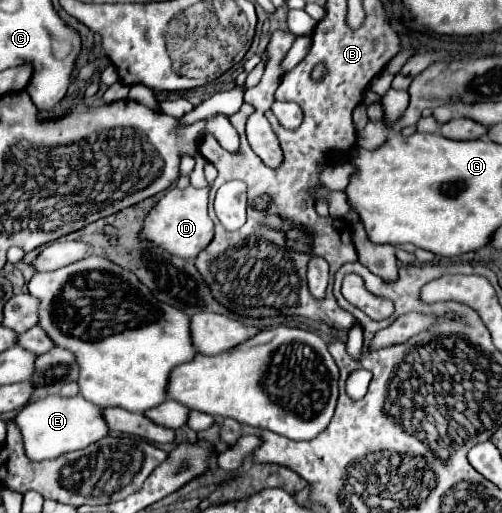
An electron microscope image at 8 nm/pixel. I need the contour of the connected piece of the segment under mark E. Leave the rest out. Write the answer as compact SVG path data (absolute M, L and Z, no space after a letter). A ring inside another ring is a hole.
M46 395L28 403L16 415L16 423L24 435L24 449L32 461L54 459L66 451L84 449L108 435L108 425L102 417L102 407L86 401L82 395L74 397L60 397L60 395Z

